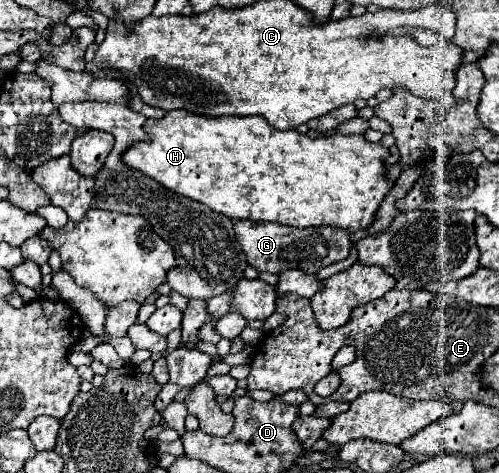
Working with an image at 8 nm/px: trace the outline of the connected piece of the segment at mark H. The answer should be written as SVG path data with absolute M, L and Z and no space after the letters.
M186 109L178 111L168 111L162 119L147 119L144 130L150 137L150 141L138 141L122 153L122 161L136 169L142 171L144 175L152 177L160 185L166 185L166 189L190 197L194 201L200 201L208 205L210 209L230 217L230 219L252 219L252 221L274 221L282 225L292 225L292 227L320 227L320 225L332 225L332 227L342 227L348 229L350 233L356 233L358 229L370 227L374 221L374 211L380 207L382 199L386 193L392 189L386 175L384 175L384 163L382 157L388 155L388 149L384 149L380 143L370 143L364 135L334 135L334 137L308 137L298 131L278 131L264 117L234 117L234 115L224 115L224 117L206 117L206 115L194 115Z

